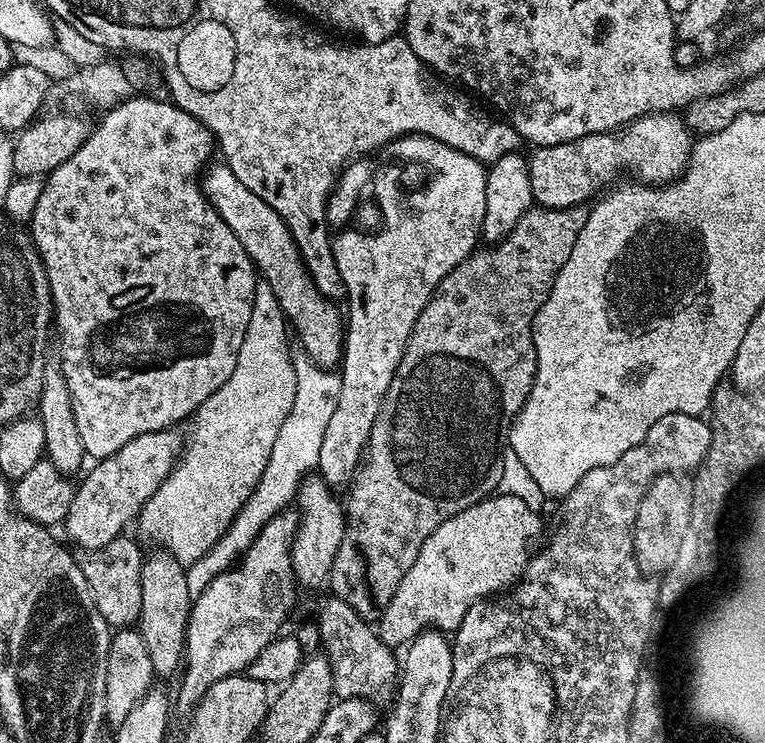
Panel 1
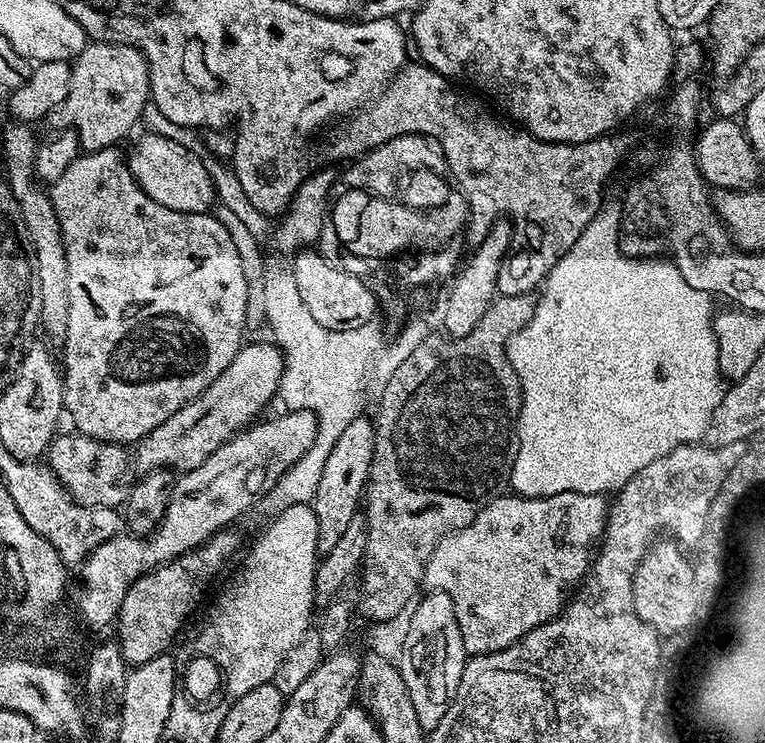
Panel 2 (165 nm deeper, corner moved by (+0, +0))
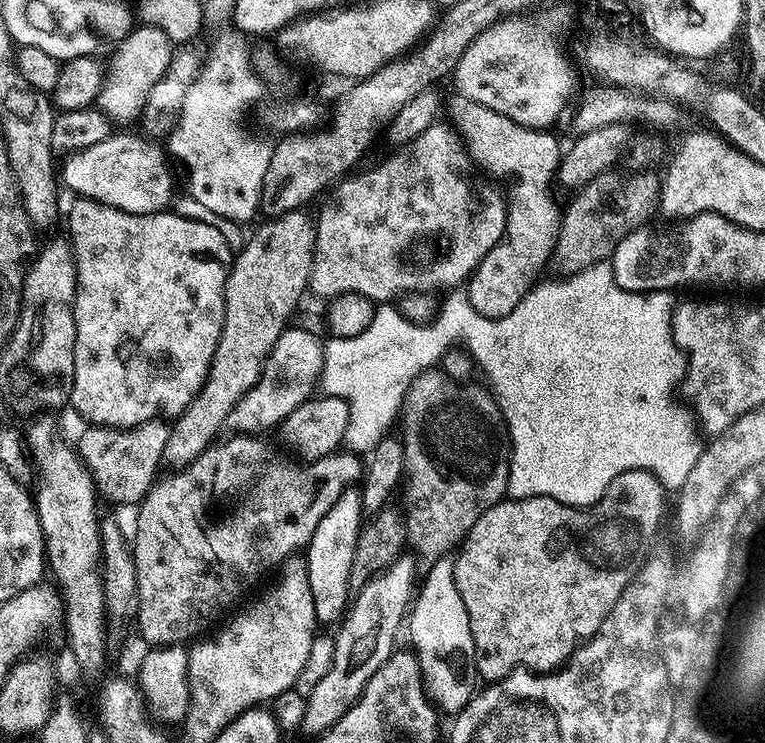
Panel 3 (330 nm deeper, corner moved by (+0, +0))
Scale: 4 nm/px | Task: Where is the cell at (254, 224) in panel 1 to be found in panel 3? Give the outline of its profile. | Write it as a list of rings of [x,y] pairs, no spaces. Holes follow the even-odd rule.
[[[111,134],[97,145],[67,153],[63,157],[64,169],[58,172],[63,187],[65,184],[77,197],[96,200],[130,214],[165,211],[174,200],[172,172],[164,161],[165,153],[152,145],[155,143],[137,136]]]

